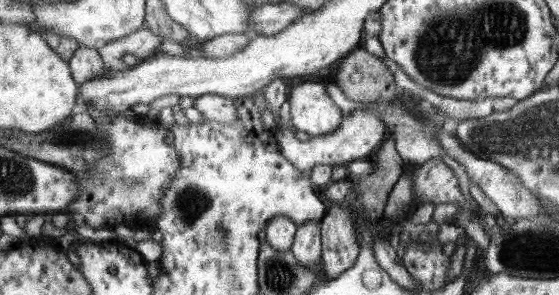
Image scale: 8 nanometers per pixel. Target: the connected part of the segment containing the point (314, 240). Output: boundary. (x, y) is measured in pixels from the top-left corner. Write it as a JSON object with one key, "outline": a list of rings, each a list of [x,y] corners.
{"outline":[[[308,221],[297,227],[291,251],[296,259],[307,268],[319,269],[321,261],[322,221]]]}

